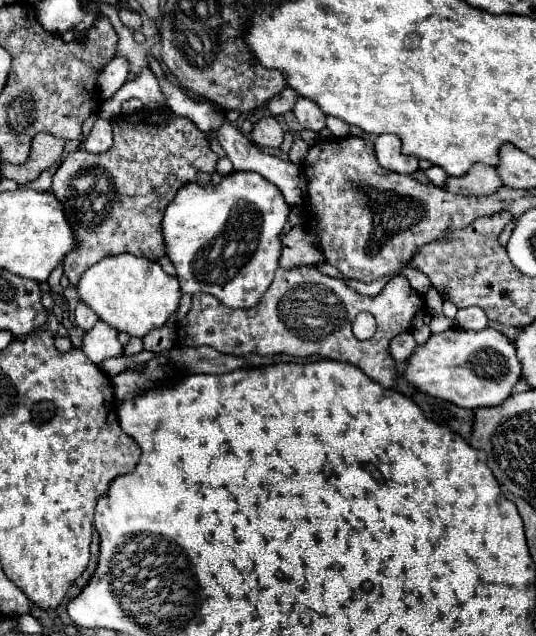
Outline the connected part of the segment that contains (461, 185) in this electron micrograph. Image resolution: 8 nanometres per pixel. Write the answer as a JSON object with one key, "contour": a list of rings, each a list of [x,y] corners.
{"contour":[[[475,163],[465,175],[461,177],[447,177],[445,189],[455,195],[489,195],[491,191],[499,189],[503,181],[495,173],[495,167]]]}

